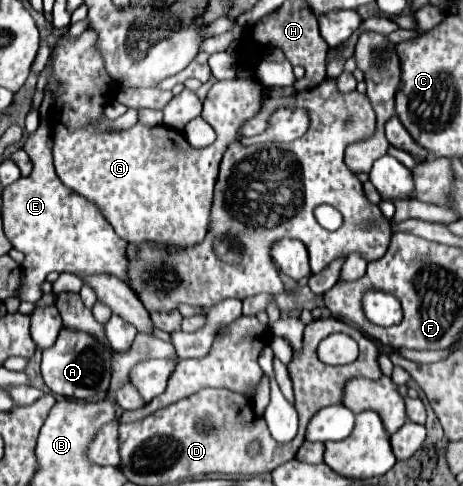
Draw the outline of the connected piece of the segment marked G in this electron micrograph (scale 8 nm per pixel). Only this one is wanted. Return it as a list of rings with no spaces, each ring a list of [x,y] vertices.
[[[84,32],[80,38],[72,40],[72,76],[56,76],[54,84],[58,88],[58,102],[54,116],[54,166],[58,178],[70,190],[96,202],[98,208],[108,218],[108,222],[112,224],[112,228],[116,230],[116,234],[126,242],[134,244],[156,242],[176,248],[188,248],[200,244],[210,224],[210,208],[218,176],[218,164],[228,144],[238,136],[238,128],[260,110],[258,82],[254,78],[234,78],[234,80],[220,80],[212,86],[202,110],[202,118],[208,124],[220,124],[220,130],[216,132],[218,134],[216,142],[208,148],[194,148],[180,132],[164,126],[150,128],[144,124],[136,124],[130,130],[108,134],[98,134],[90,126],[96,120],[96,116],[102,116],[104,104],[110,102],[118,92],[116,84],[112,82],[94,82],[94,32]]]

